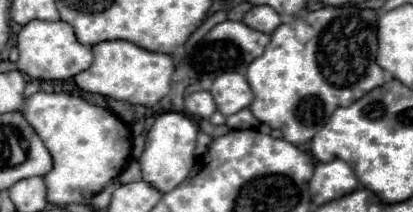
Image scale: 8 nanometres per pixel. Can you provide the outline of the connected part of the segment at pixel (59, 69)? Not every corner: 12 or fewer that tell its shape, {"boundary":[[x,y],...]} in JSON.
{"boundary":[[64,21],[24,25],[16,67],[62,81],[92,63]]}

